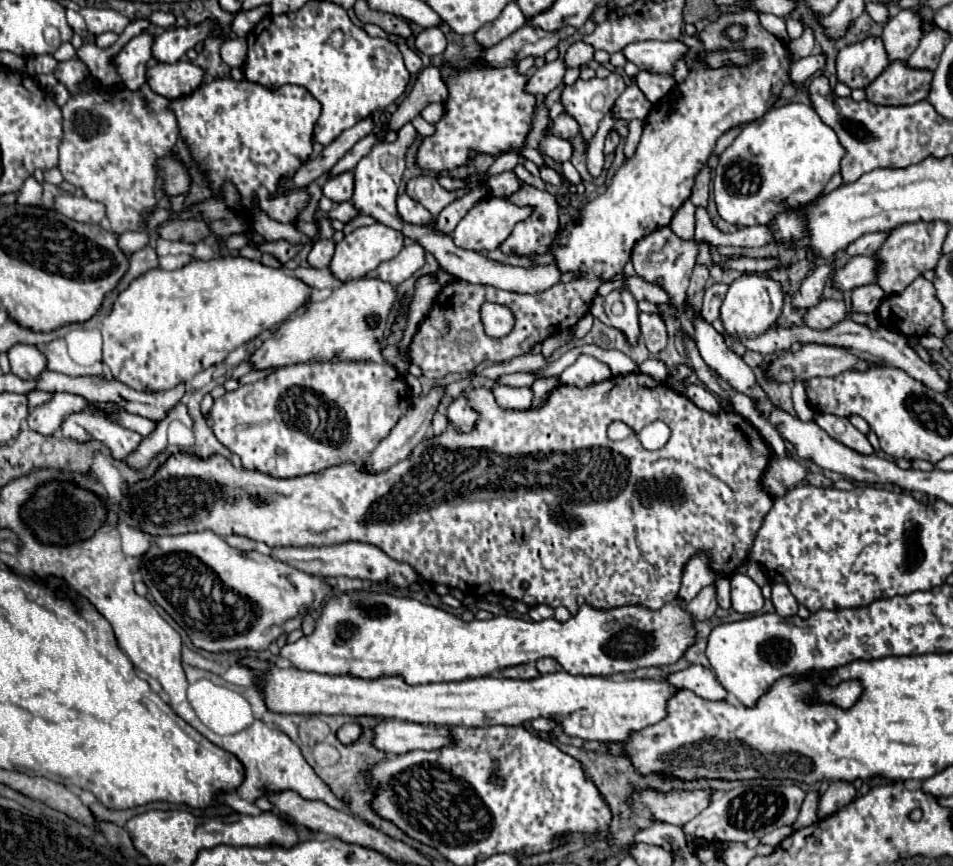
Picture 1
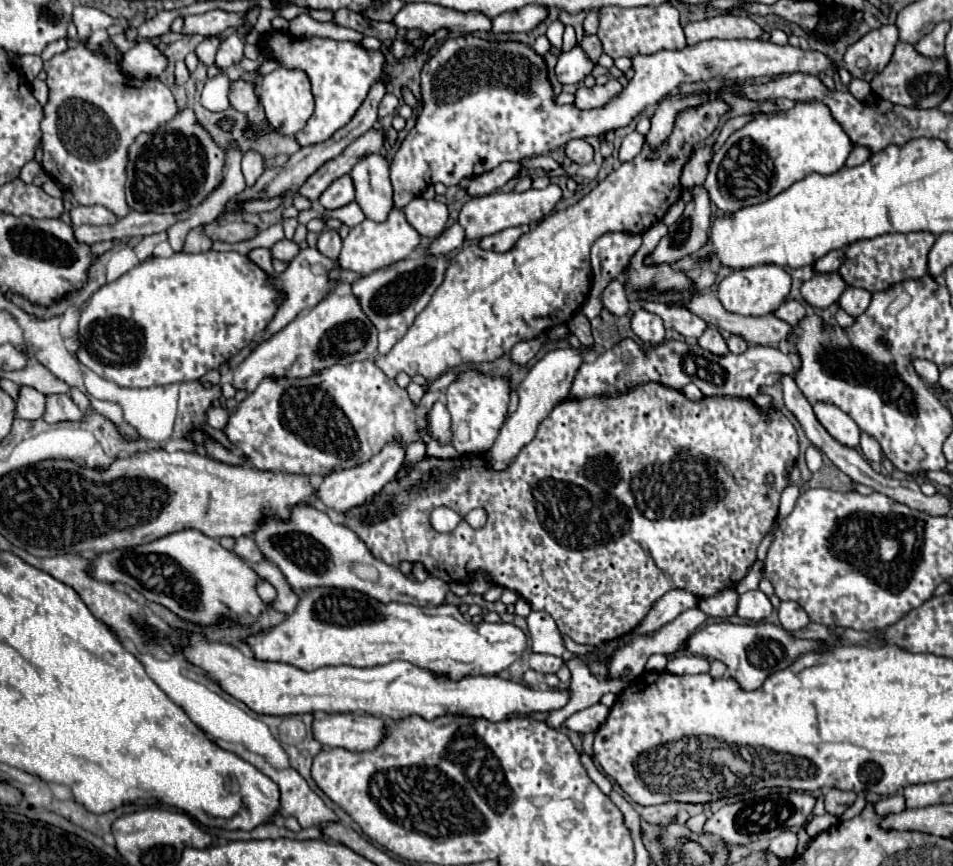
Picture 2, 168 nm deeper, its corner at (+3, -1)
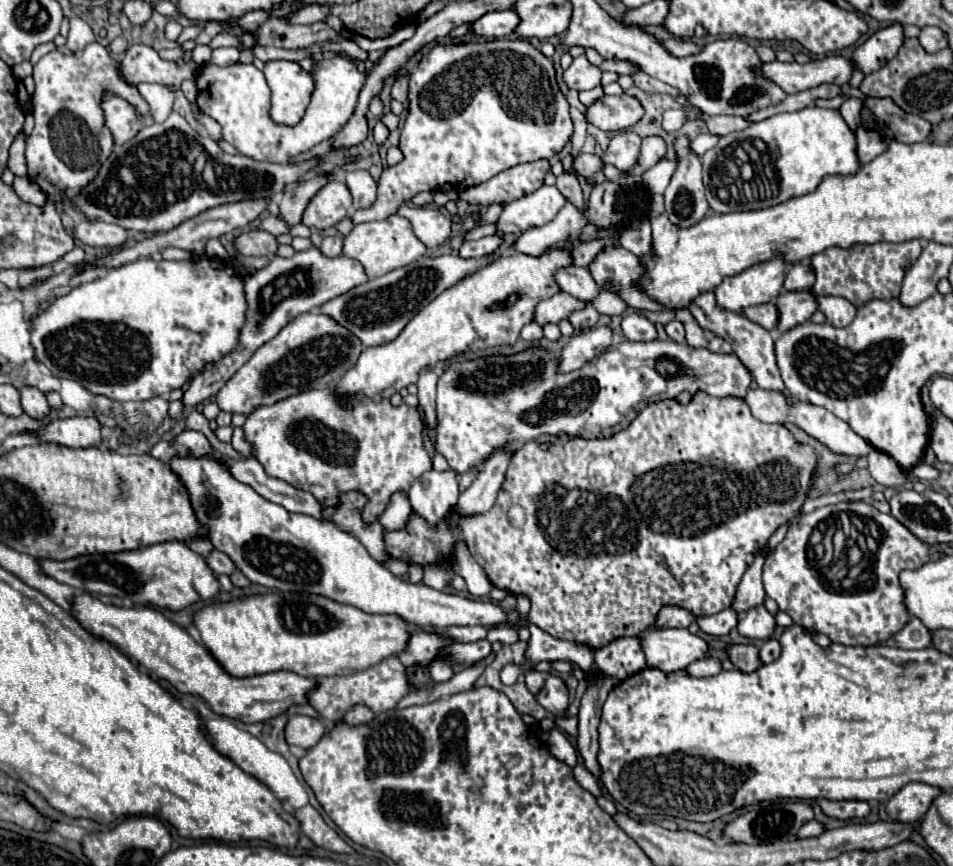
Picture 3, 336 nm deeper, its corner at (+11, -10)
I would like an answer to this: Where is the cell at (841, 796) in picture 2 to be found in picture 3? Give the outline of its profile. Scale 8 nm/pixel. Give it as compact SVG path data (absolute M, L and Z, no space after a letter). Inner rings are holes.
M817 800L821 810L829 816L829 818L835 818L835 820L853 820L853 818L865 818L869 812L871 812L871 806L869 802L865 800Z

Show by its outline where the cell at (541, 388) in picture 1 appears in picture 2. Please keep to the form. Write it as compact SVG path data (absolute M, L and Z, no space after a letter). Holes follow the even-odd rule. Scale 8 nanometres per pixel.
M563 347L563 349L555 349L549 351L541 361L537 361L537 365L533 365L527 373L527 377L523 379L523 383L519 385L517 393L519 393L519 407L517 411L505 421L497 441L493 443L493 447L487 451L489 457L489 467L501 471L505 467L511 465L511 461L515 459L515 455L519 453L519 449L523 445L527 445L537 431L537 425L551 413L551 409L563 401L569 395L569 389L573 385L575 373L583 363L583 353L587 349L581 347L581 351L575 351L573 347Z

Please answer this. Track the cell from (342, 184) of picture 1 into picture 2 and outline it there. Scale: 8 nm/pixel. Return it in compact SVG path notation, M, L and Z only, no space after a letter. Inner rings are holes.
M349 175L339 177L337 181L333 181L319 197L319 203L325 209L339 209L347 203L351 203L355 199L355 189L353 189L353 181Z

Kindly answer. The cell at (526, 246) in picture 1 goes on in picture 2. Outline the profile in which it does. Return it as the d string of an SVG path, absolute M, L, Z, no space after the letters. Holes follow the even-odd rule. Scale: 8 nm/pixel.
M521 225L521 227L511 227L511 229L505 229L501 233L495 233L491 237L487 237L487 241L479 241L479 245L483 249L491 249L491 251L499 251L499 253L505 253L509 249L513 249L513 245L519 241L519 237L523 233L529 231L529 225Z

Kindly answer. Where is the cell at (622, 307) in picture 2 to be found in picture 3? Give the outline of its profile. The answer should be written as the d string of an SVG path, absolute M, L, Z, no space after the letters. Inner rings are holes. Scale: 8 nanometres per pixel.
M565 266L563 270L555 272L555 282L559 284L559 288L579 300L593 300L597 296L597 284L591 278L587 268L581 266Z

